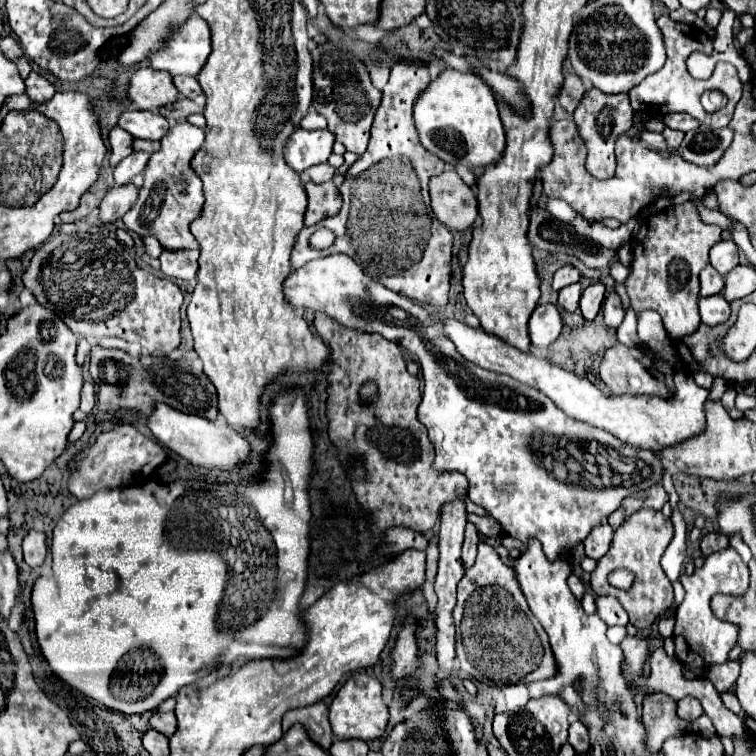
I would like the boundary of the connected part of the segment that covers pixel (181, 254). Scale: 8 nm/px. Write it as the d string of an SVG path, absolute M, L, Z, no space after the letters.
M164 250L160 254L160 270L168 278L190 280L198 272L198 250Z

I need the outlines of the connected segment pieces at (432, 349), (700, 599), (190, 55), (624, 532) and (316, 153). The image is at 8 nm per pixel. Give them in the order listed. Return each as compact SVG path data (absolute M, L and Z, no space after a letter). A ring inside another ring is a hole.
M334 254L308 262L286 278L284 292L294 308L302 306L314 312L324 310L342 326L382 334L386 340L396 342L398 346L406 348L410 354L422 360L424 392L418 406L418 420L424 422L424 426L428 428L430 440L436 448L434 466L440 470L456 470L464 474L468 478L468 498L474 504L486 508L490 516L500 522L508 536L518 538L524 544L528 540L538 540L550 562L560 556L568 556L572 562L576 546L586 540L592 528L602 526L604 520L622 504L626 496L646 490L662 480L662 462L654 454L648 454L648 450L628 446L600 428L568 418L540 390L524 386L522 382L516 382L506 374L496 374L492 370L478 368L466 358L462 358L456 352L456 346L448 340L448 336L444 336L442 324L436 322L418 302L396 294L380 282L372 280L346 254ZM588 446L590 474L568 474L566 480L558 480L552 474L556 462L566 464L570 458L574 458L578 460L578 464L582 464L580 452Z
M726 548L704 558L702 568L698 568L692 576L682 574L682 586L686 590L686 596L676 610L676 628L674 628L676 658L684 666L692 668L708 668L714 664L728 662L728 652L738 642L738 632L736 626L732 626L730 622L722 622L714 616L714 612L710 610L710 598L718 592L732 596L744 594L744 590L748 590L748 566L742 562L742 558L734 548Z
M190 12L188 20L174 28L164 42L164 48L150 56L150 66L170 74L198 76L212 52L210 28L204 18Z
M638 510L630 518L624 520L624 524L614 532L614 542L612 550L604 558L600 558L598 568L592 572L592 590L598 596L614 596L622 604L622 608L630 616L630 624L634 624L638 630L650 628L658 616L674 604L674 594L672 594L672 584L666 578L666 574L660 568L660 558L670 544L674 536L674 526L672 520L664 518L660 510ZM616 568L626 568L634 574L634 582L628 590L618 590L608 584L608 574Z
M296 128L284 146L284 158L290 168L304 172L310 166L324 164L332 154L334 134L330 130Z

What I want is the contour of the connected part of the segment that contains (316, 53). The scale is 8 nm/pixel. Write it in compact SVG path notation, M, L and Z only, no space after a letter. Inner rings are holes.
M334 44L316 46L312 50L312 58L314 58L312 106L326 116L328 128L336 134L338 142L342 142L354 154L364 154L370 138L370 126L380 106L382 92L372 86L364 62L344 48L338 48Z

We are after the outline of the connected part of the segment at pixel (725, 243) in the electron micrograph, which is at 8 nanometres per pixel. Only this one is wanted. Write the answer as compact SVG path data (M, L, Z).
M722 240L710 250L710 264L726 276L738 264L738 246L732 240Z

